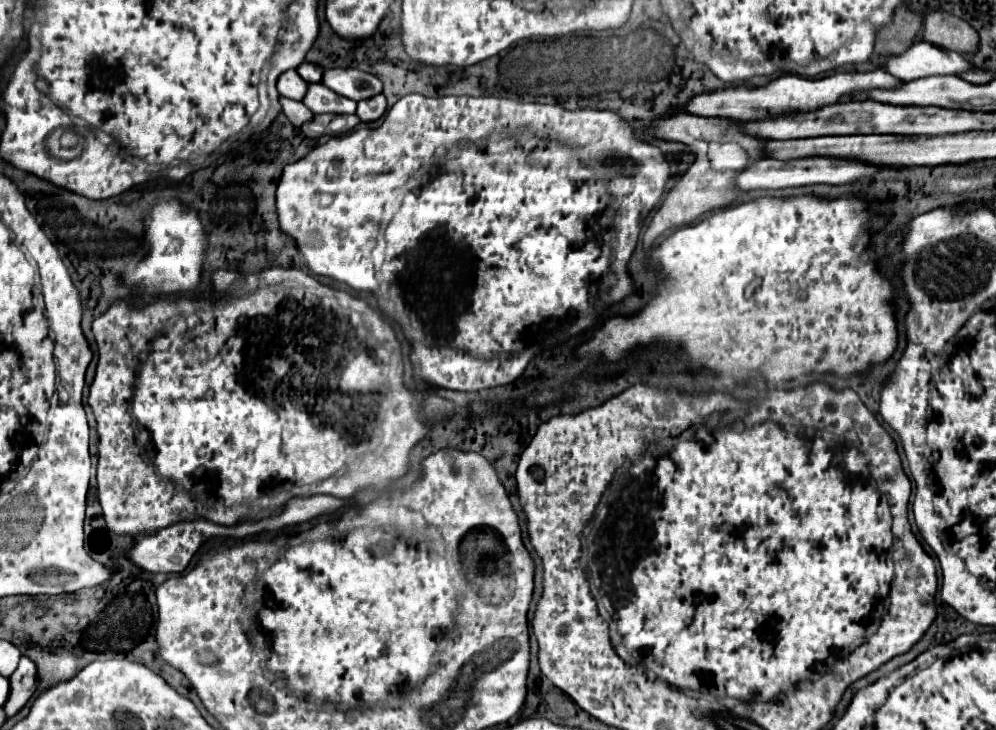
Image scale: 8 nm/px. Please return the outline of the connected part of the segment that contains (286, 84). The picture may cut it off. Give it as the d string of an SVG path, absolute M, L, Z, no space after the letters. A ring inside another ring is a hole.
M286 71L278 79L278 91L280 91L282 97L288 97L288 99L294 99L294 101L302 101L306 91L308 91L308 83L296 71Z

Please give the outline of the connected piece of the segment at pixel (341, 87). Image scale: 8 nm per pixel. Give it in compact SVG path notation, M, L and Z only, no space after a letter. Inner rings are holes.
M328 69L322 81L328 89L354 101L370 99L382 93L382 81L358 69Z

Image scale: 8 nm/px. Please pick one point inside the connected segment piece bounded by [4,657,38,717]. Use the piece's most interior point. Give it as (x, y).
(24, 681)

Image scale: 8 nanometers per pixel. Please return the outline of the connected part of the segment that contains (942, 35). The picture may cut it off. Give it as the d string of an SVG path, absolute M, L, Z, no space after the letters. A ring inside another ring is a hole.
M930 9L924 15L922 39L958 53L972 53L978 47L978 33L964 19L942 9Z

